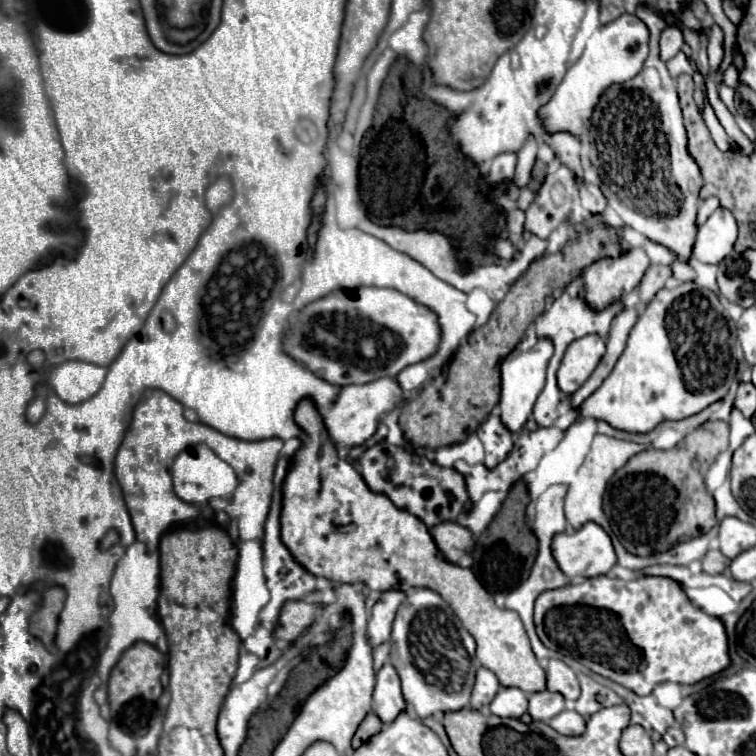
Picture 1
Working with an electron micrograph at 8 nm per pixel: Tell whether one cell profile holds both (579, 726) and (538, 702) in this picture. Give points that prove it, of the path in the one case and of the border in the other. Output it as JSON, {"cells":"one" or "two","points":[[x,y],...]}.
{"cells":"two","points":[[549,724],[550,720],[553,719],[555,715],[558,715],[559,713],[561,713],[561,711],[564,711],[568,706]]}

